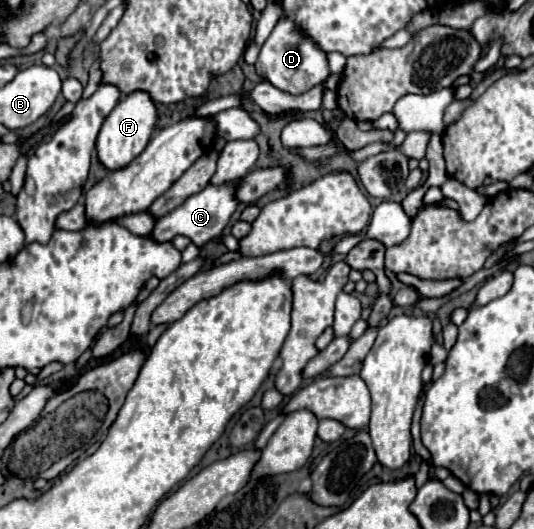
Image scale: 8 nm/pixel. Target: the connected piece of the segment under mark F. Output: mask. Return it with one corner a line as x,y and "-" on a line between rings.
136,91
136,93
130,93
124,99
120,99
118,105
112,109
112,113
106,117
106,121
102,123
102,129
98,133
98,139
96,139
98,161
108,171
118,171
118,169
126,167
148,145
150,135
152,135
152,131
156,127
156,121
158,121
156,105
154,105
154,101
150,101
148,93

